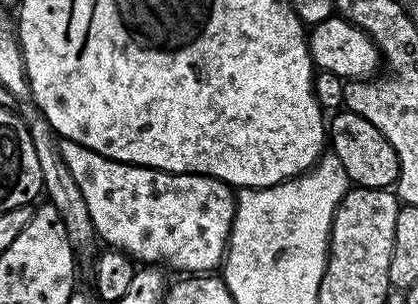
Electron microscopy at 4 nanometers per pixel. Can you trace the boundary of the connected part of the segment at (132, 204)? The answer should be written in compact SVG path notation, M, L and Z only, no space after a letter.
M60 139L59 148L61 157L65 157L65 165L69 165L69 173L73 173L73 181L77 181L81 189L81 197L85 197L85 205L89 205L95 234L102 242L103 239L107 242L104 244L108 248L123 251L139 265L176 267L179 271L211 271L222 264L227 254L237 198L230 183L222 183L208 175L174 175L152 167L113 161L68 139Z

